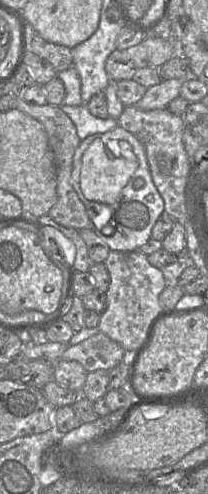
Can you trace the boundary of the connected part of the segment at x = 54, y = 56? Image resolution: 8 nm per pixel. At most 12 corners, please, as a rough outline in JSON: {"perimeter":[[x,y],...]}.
{"perimeter":[[29,23],[28,51],[58,73],[73,66],[72,49],[44,40]]}

